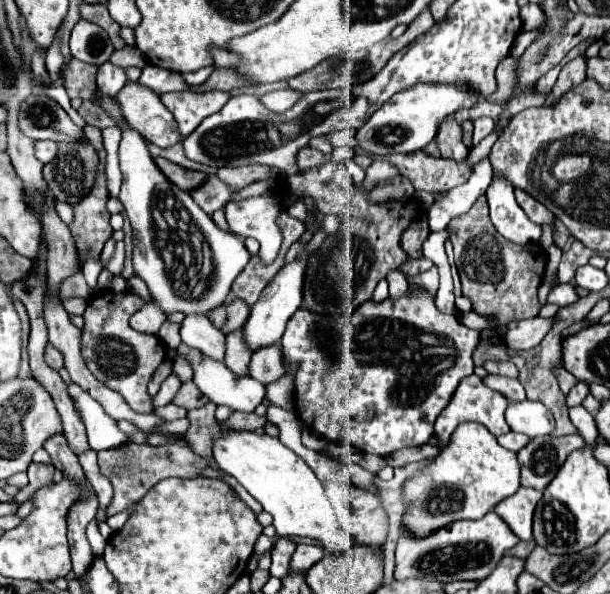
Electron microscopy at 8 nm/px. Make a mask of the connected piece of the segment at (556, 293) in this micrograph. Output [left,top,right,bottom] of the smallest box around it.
[549,283,579,307]

